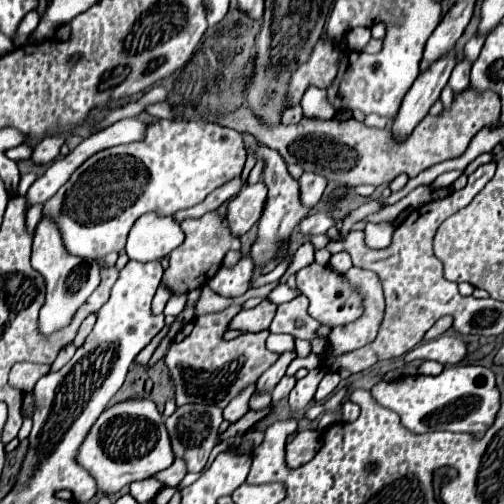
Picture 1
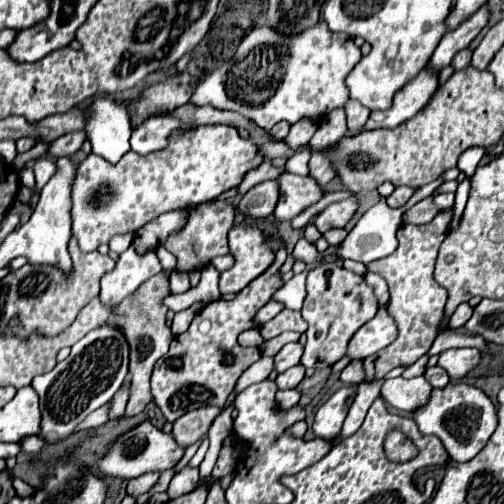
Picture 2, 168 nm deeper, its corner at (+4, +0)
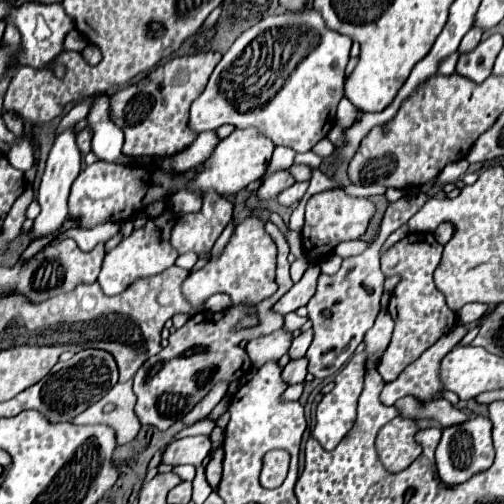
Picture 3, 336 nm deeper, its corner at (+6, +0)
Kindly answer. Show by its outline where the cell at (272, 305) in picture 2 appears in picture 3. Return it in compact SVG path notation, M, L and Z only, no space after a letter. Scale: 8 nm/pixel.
M318 265L308 267L304 277L298 283L294 283L294 287L274 305L274 313L286 315L286 313L292 313L298 307L306 305L310 301L310 297L314 295L314 285L316 285L318 275L320 275L320 267Z

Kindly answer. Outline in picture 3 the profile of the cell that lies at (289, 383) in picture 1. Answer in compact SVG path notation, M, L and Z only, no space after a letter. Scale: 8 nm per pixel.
M302 357L302 359L298 359L298 361L290 361L290 363L282 369L282 379L284 379L284 383L288 383L288 385L302 383L304 377L306 377L306 365L308 365L306 357Z

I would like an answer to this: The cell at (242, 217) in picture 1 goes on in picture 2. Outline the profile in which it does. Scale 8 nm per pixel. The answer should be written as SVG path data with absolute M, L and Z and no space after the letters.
M262 181L260 185L252 187L240 201L240 211L250 217L268 217L278 201L278 185L276 181Z

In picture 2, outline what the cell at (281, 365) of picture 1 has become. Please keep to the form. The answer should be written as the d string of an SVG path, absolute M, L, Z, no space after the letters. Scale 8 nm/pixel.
M288 343L280 349L280 353L274 357L274 367L278 373L294 367L300 363L300 357L302 357L302 351L304 347L300 343Z

